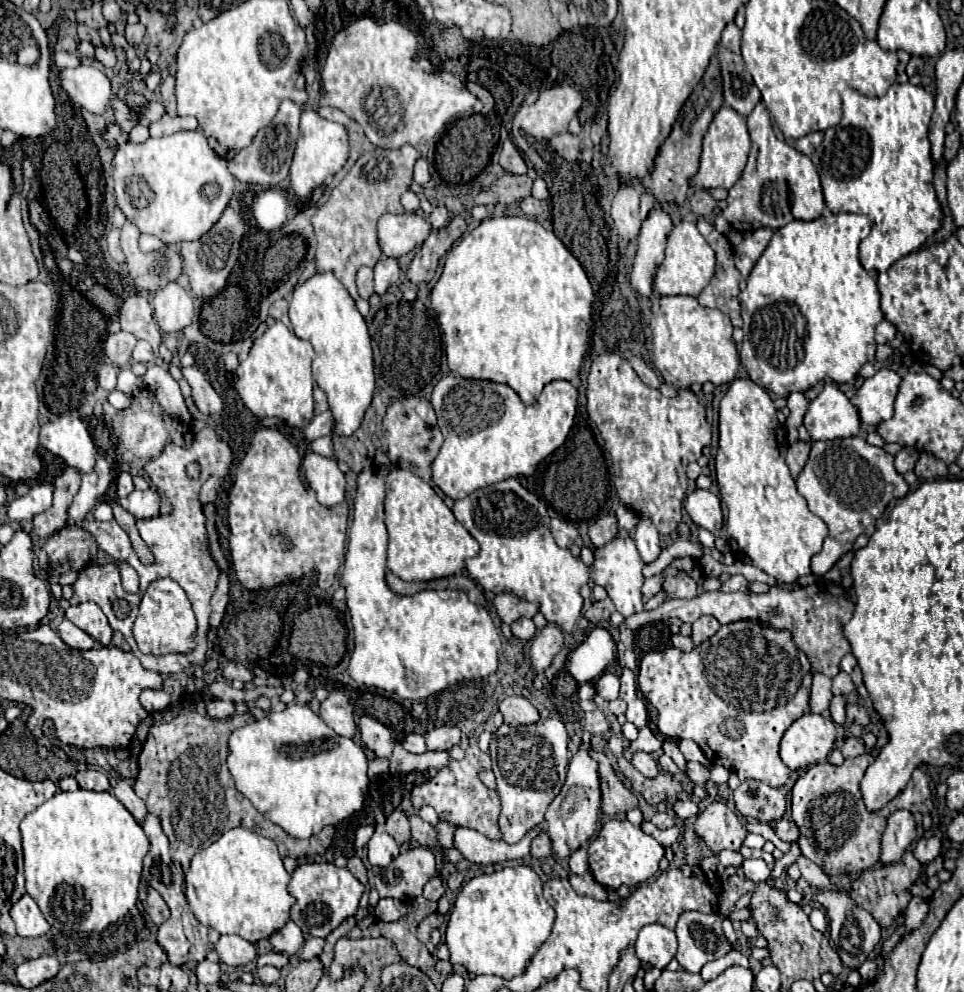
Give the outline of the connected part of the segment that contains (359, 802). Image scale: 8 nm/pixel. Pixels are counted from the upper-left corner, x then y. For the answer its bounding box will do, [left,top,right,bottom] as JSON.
[227,703,369,839]

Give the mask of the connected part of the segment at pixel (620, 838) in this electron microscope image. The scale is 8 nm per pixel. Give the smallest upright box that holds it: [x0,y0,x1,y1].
[589,819,663,891]

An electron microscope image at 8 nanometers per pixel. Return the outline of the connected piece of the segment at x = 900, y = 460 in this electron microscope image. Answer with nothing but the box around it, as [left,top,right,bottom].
[895,447,919,473]

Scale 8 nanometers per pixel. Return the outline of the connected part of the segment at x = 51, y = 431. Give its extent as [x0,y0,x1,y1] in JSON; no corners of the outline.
[39,410,97,473]

